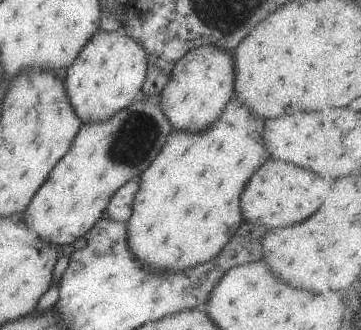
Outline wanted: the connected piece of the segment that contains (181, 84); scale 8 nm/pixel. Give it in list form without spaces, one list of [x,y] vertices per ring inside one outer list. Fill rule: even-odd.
[[[212,44],[192,48],[175,61],[170,70],[168,81],[159,93],[161,112],[175,130],[200,132],[212,125],[224,104],[234,97],[233,81],[232,52]]]

